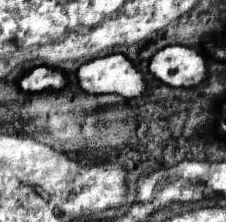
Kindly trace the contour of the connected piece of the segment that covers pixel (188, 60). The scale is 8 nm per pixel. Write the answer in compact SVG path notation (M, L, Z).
M168 45L152 55L148 71L170 87L194 87L206 77L206 59L192 47Z

